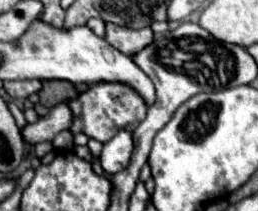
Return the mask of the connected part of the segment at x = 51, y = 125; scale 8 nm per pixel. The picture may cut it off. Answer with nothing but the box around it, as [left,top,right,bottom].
[21,103,71,145]

